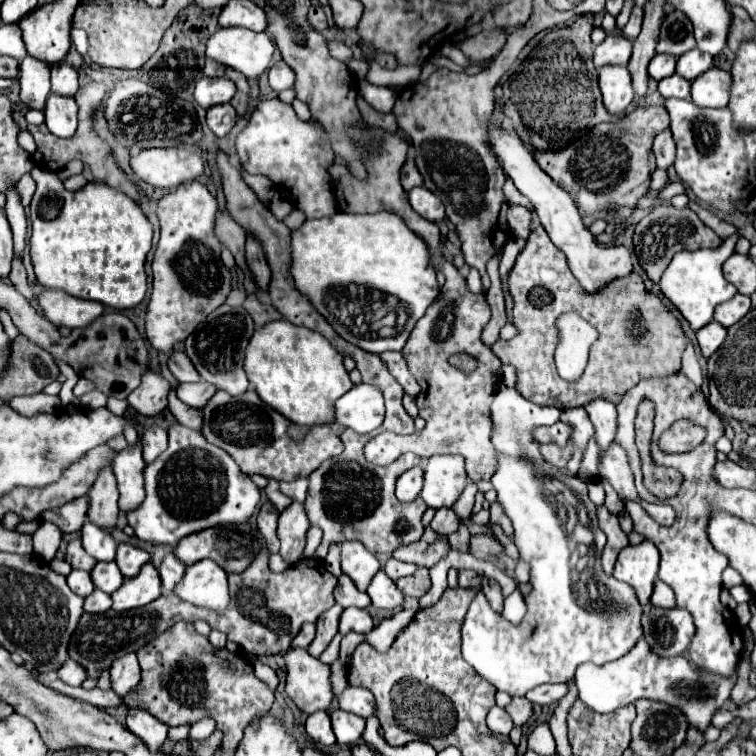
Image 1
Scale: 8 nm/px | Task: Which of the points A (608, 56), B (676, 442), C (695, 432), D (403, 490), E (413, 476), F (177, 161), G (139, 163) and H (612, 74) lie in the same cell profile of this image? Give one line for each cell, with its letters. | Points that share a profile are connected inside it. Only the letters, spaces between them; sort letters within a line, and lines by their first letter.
A
B C
D E
F G
H

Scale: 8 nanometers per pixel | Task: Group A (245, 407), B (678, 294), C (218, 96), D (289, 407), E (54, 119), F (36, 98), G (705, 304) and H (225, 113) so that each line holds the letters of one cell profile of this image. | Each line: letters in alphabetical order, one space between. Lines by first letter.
A
B G
C
D
E
F
H

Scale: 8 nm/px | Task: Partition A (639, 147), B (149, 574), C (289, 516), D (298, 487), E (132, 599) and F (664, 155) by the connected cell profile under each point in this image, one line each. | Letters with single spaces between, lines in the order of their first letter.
A
B E
C
D
F

